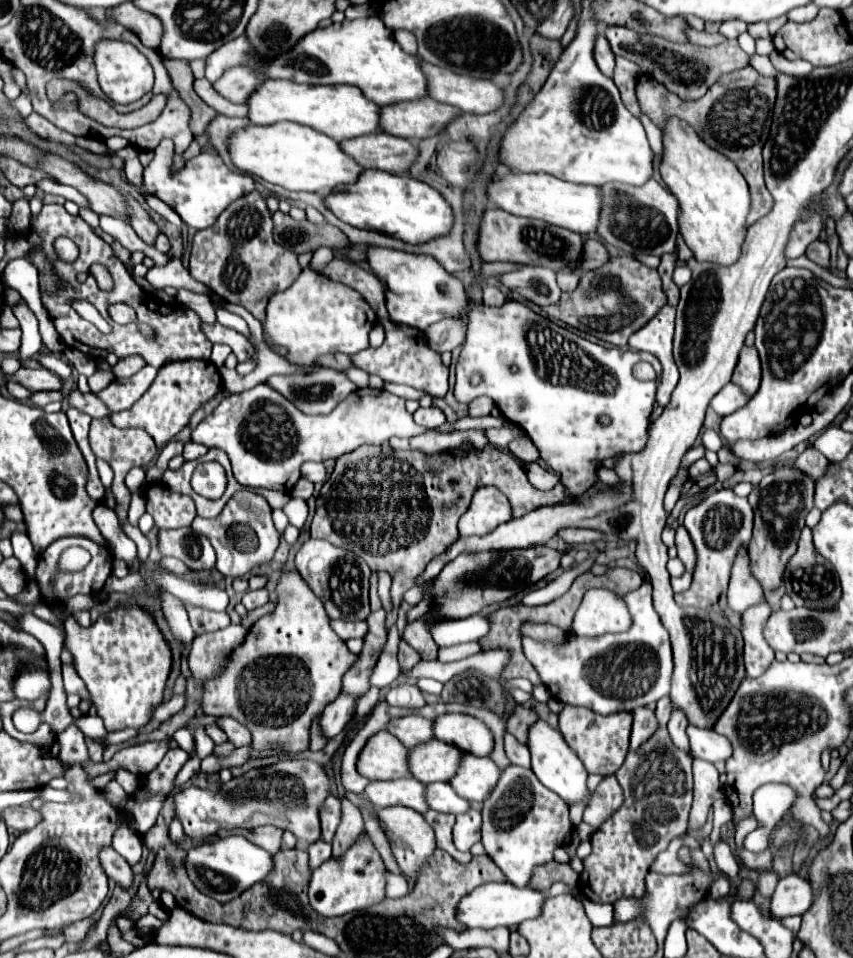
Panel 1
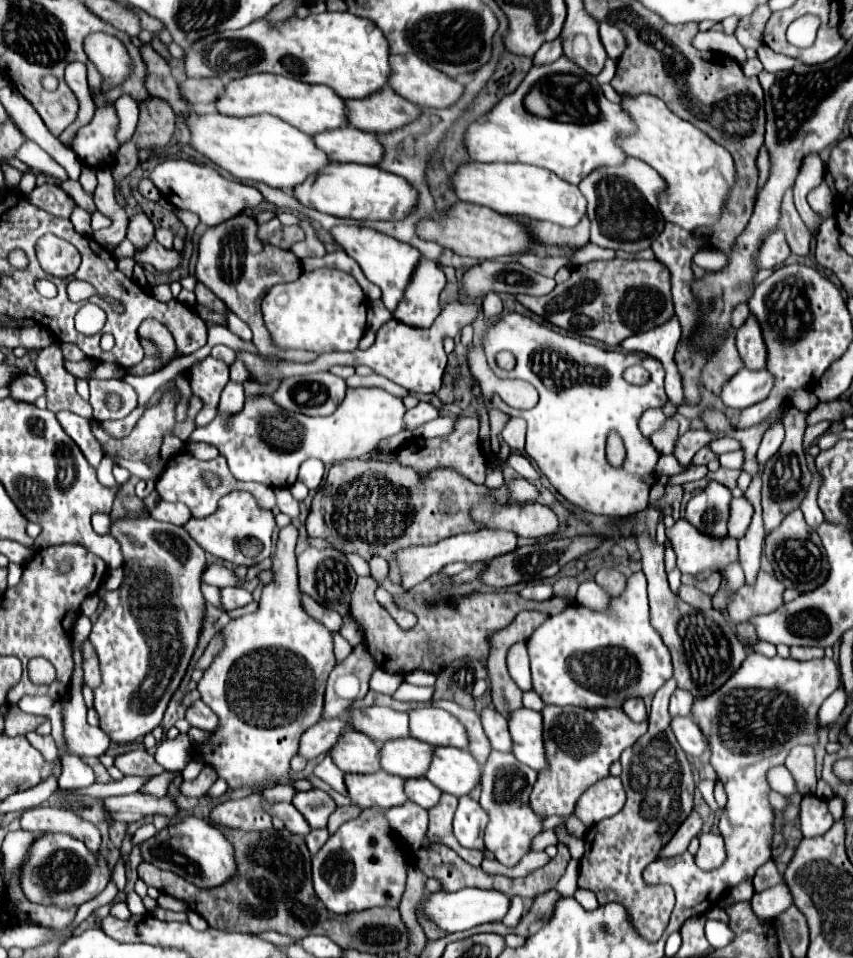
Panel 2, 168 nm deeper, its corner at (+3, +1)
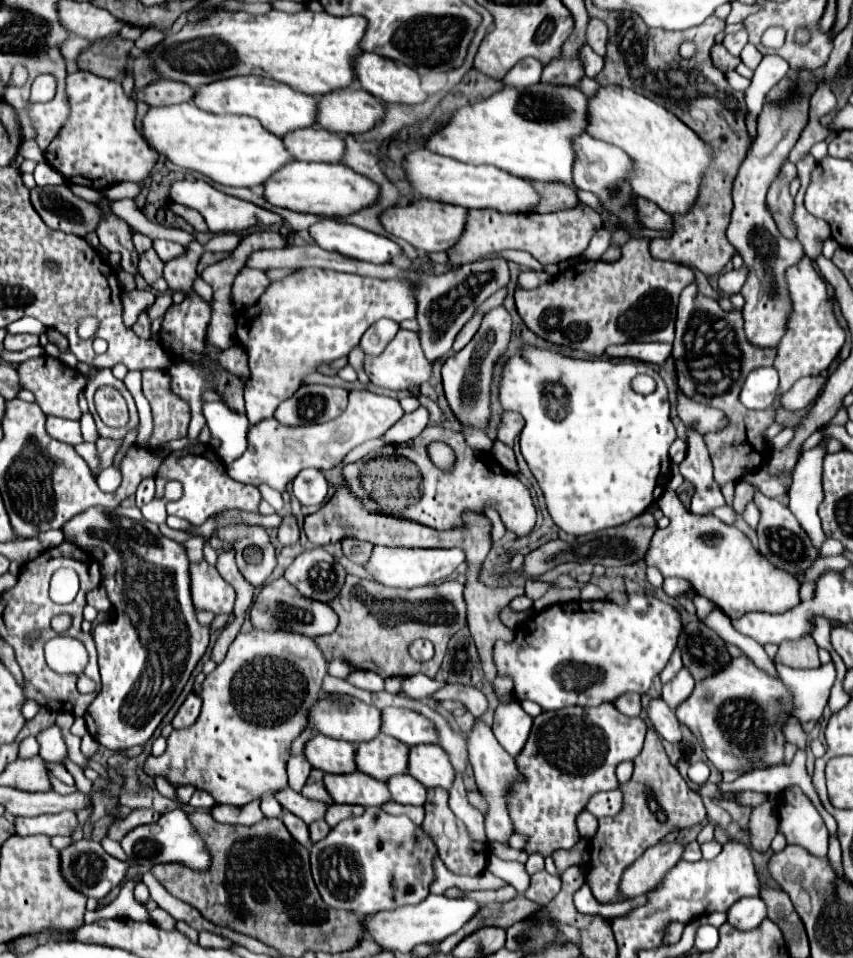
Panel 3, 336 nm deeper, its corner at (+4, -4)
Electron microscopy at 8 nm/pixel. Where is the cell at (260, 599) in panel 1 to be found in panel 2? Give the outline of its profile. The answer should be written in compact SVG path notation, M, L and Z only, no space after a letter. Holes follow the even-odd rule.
M224 587L220 589L220 603L224 611L244 607L252 601L252 593L246 591L244 587Z

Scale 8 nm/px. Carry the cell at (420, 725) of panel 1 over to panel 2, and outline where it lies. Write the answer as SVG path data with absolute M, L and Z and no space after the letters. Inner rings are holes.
M366 707L366 709L350 709L350 719L354 731L368 735L372 741L388 741L408 737L408 715L394 711L390 707Z

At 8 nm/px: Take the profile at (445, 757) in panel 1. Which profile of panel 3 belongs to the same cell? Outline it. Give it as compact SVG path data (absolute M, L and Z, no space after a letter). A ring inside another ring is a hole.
M381 734L375 740L357 746L355 762L361 772L387 782L391 776L407 774L407 752L407 744Z

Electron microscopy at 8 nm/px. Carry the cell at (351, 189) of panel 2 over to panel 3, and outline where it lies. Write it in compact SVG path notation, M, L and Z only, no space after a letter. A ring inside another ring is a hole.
M293 162L283 166L265 182L265 198L287 210L317 214L325 218L343 218L351 216L379 200L379 184L367 180L367 176L359 176L351 172L351 168L343 164L307 164Z

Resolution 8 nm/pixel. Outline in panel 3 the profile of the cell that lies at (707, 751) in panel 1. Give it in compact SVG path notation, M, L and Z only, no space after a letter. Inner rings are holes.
M661 698L651 700L651 704L649 704L649 718L651 718L653 728L657 730L657 734L663 740L667 740L671 744L681 744L681 740L683 740L681 724L679 724L675 712L667 704L663 704Z

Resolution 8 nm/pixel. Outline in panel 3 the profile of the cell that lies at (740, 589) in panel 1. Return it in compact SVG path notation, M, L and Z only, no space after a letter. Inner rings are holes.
M733 506L717 508L717 510L713 510L713 514L715 514L719 520L723 520L725 524L735 524L735 520L737 520L737 512L733 510Z

